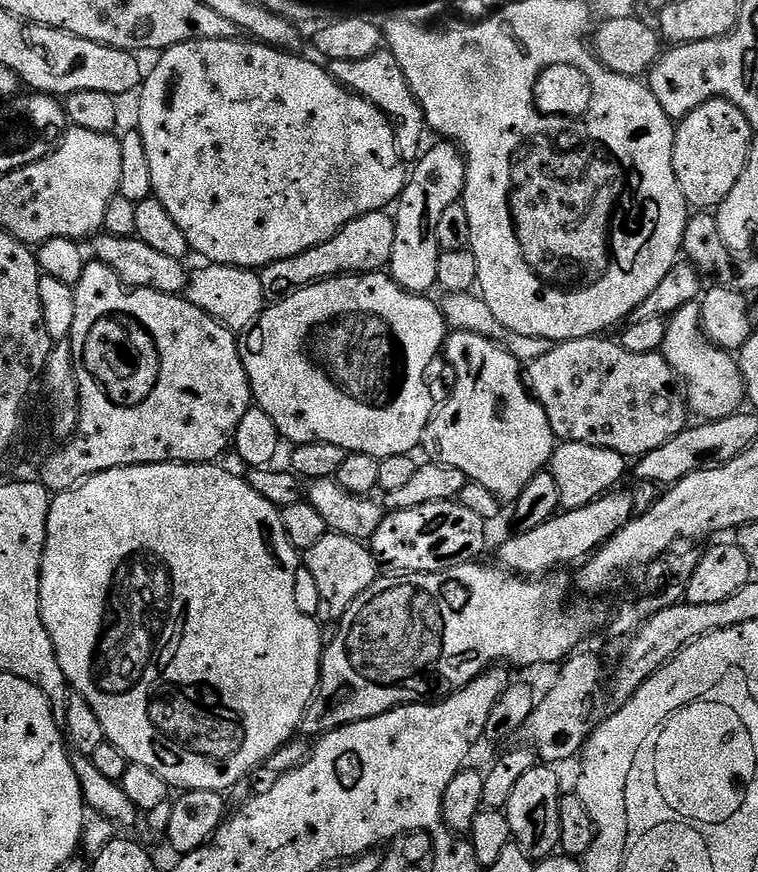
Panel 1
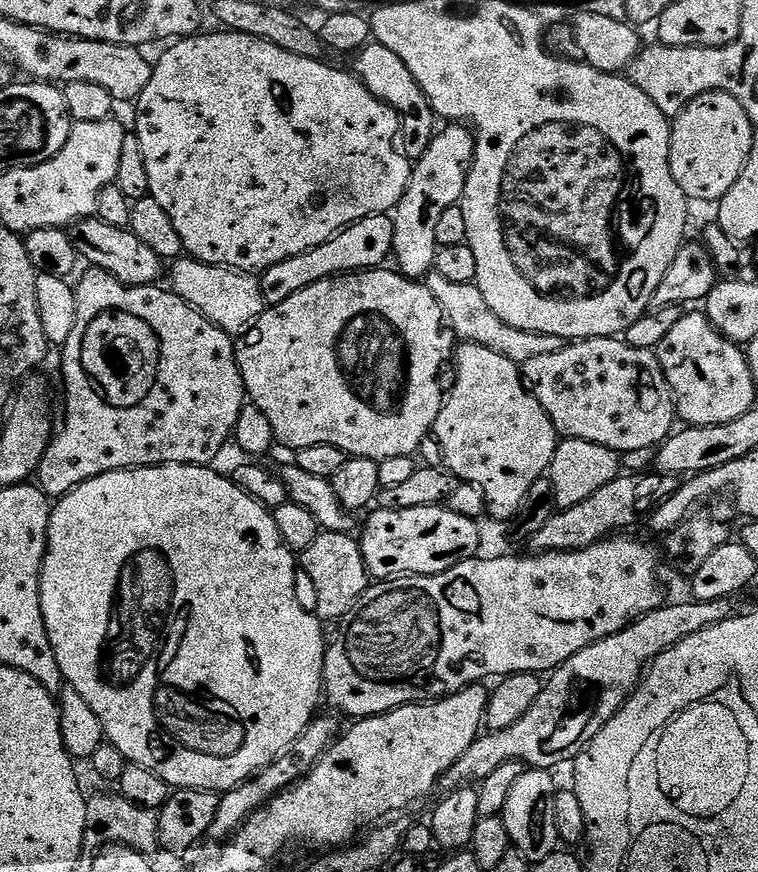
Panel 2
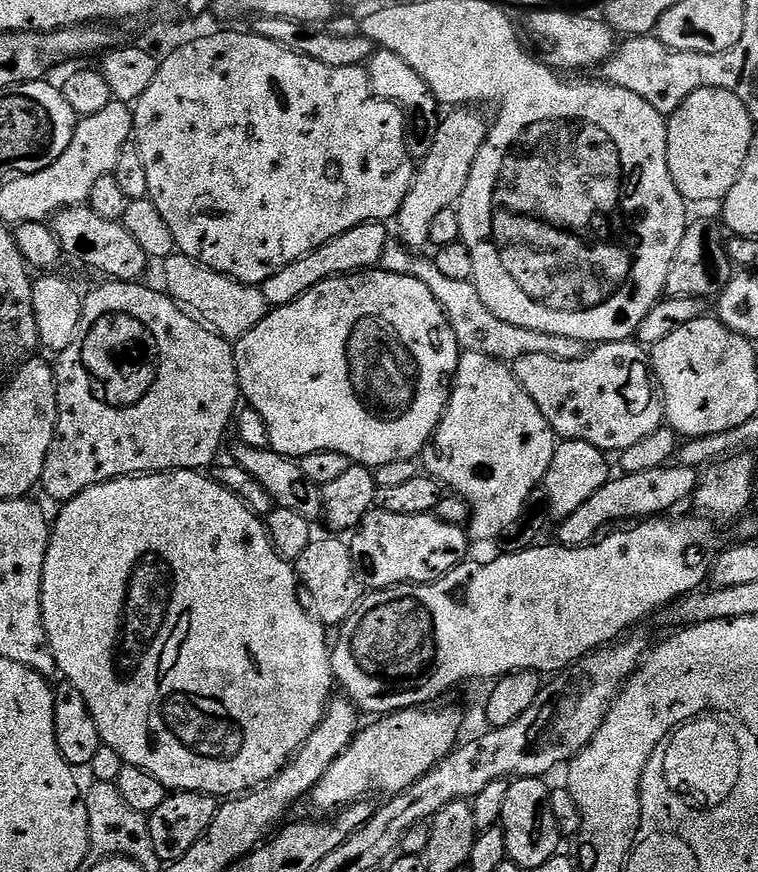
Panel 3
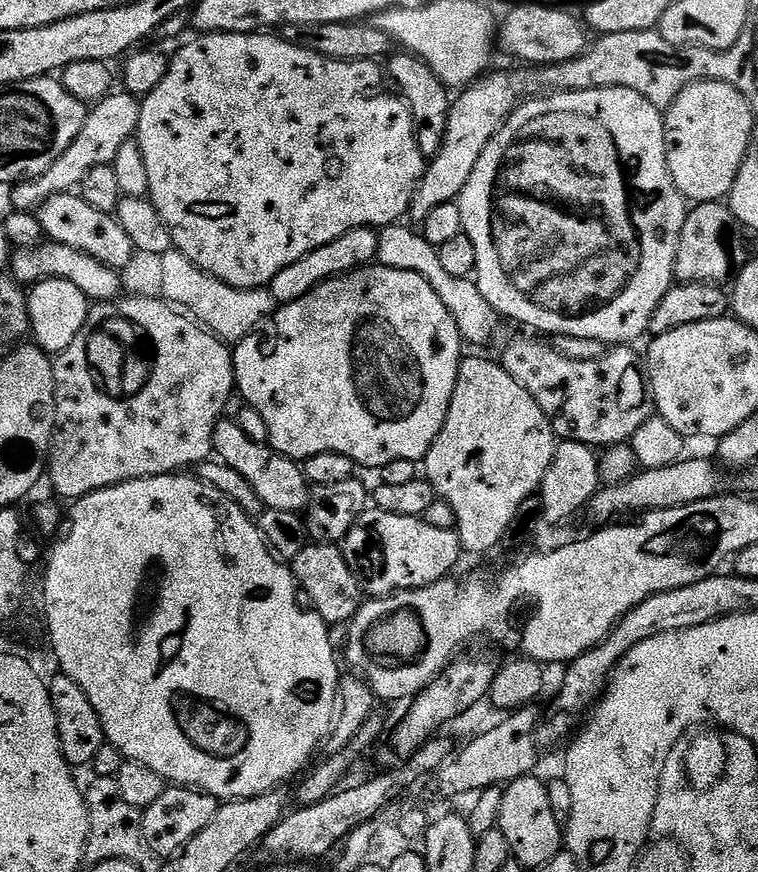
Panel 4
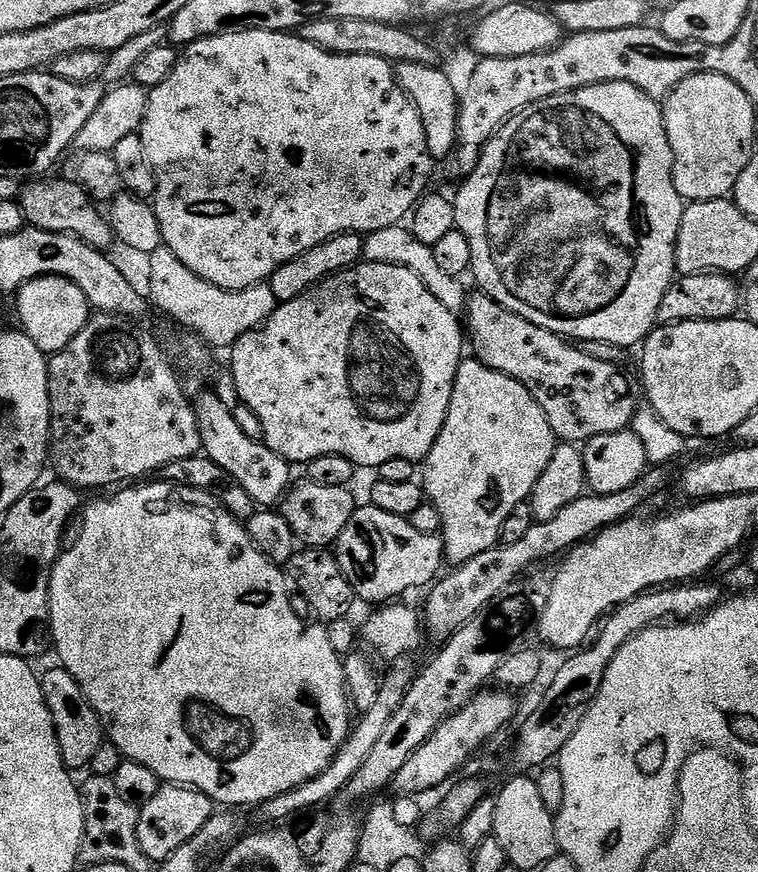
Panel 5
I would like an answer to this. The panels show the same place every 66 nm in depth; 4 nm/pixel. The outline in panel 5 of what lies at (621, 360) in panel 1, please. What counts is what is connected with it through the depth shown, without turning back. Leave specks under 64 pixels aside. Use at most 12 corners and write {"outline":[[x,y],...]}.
{"outline":[[494,298],[466,305],[475,359],[530,390],[560,442],[623,432],[632,384]]}

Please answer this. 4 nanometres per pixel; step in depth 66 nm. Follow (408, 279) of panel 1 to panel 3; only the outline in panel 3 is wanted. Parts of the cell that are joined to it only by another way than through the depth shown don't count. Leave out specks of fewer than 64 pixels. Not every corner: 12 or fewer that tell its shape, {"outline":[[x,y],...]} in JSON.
{"outline":[[441,119],[394,217],[400,243],[430,244],[434,214],[459,205],[489,121]]}

